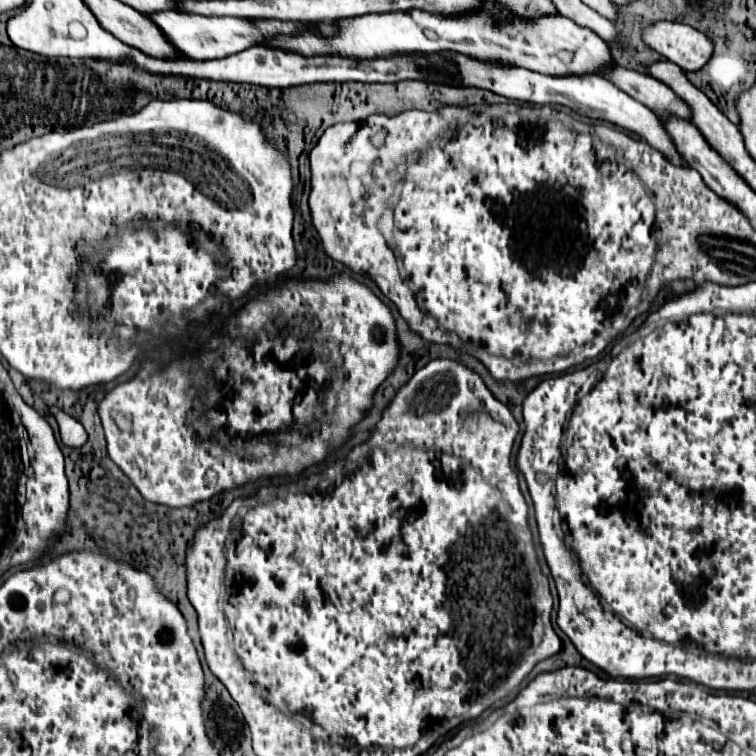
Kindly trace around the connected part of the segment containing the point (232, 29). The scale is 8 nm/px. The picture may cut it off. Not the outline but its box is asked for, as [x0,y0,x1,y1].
[148,10,304,60]

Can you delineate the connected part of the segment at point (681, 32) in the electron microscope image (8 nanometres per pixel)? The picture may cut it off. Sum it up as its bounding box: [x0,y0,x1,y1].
[642,22,712,72]

